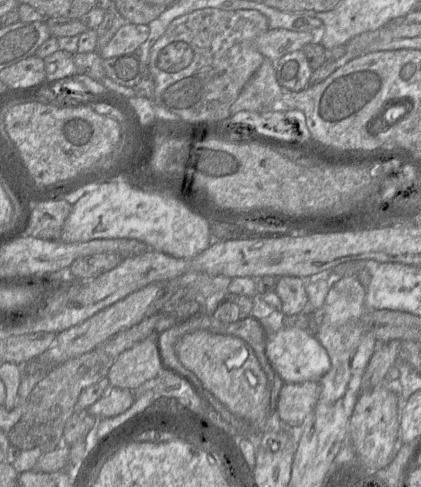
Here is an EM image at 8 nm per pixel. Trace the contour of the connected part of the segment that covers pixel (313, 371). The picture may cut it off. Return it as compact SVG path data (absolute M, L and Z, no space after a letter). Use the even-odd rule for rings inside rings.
M282 327L266 344L267 358L276 373L285 383L319 381L331 368L331 360L314 334L300 327Z

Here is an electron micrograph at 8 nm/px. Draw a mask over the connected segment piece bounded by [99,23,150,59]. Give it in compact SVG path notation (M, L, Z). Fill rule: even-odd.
M126 23L118 29L107 45L99 51L102 59L133 53L144 43L150 30L148 25Z

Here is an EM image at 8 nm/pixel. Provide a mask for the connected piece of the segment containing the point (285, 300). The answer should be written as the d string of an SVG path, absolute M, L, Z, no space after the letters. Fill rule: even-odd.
M282 276L278 278L275 292L282 302L282 312L286 316L304 312L309 308L305 279Z

